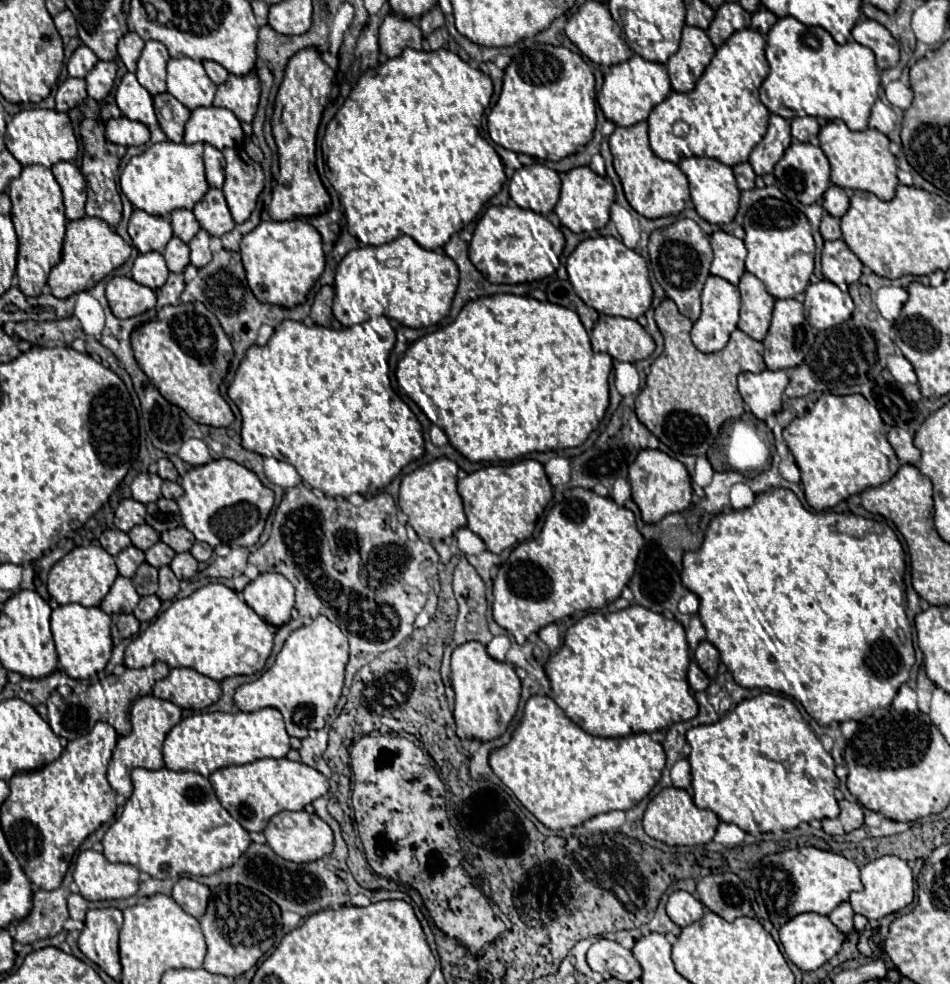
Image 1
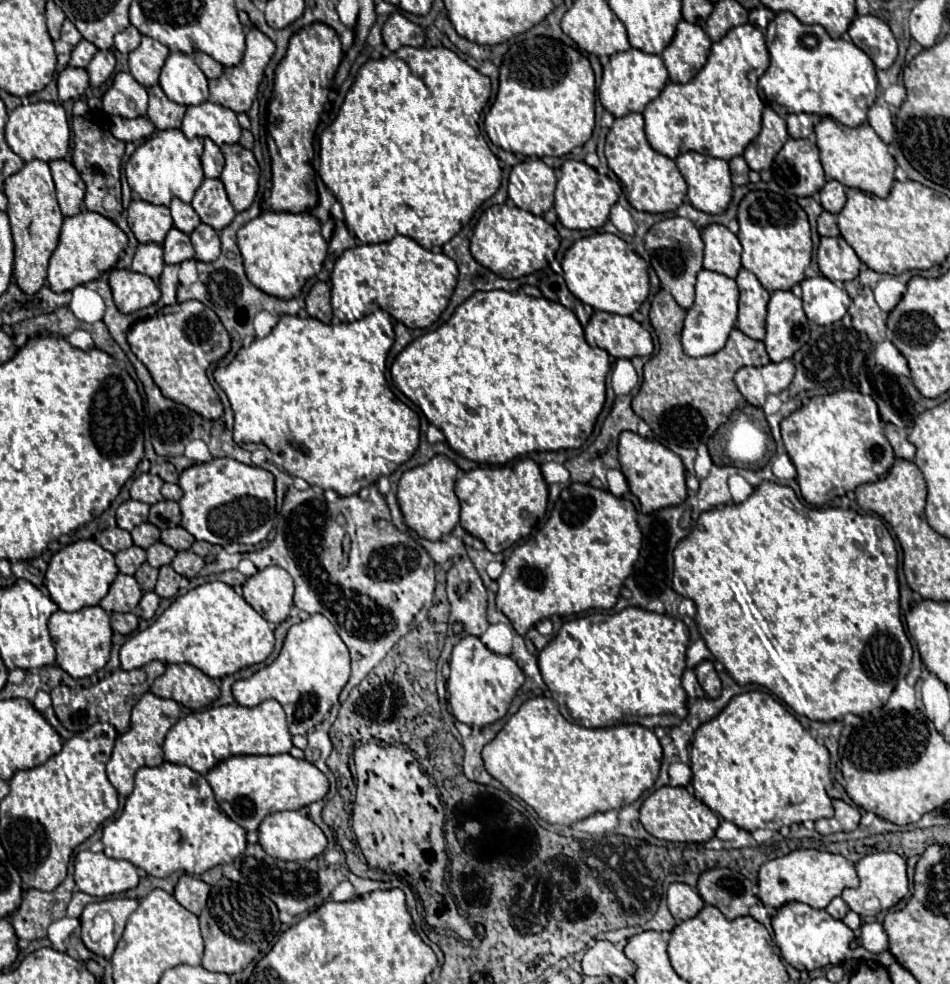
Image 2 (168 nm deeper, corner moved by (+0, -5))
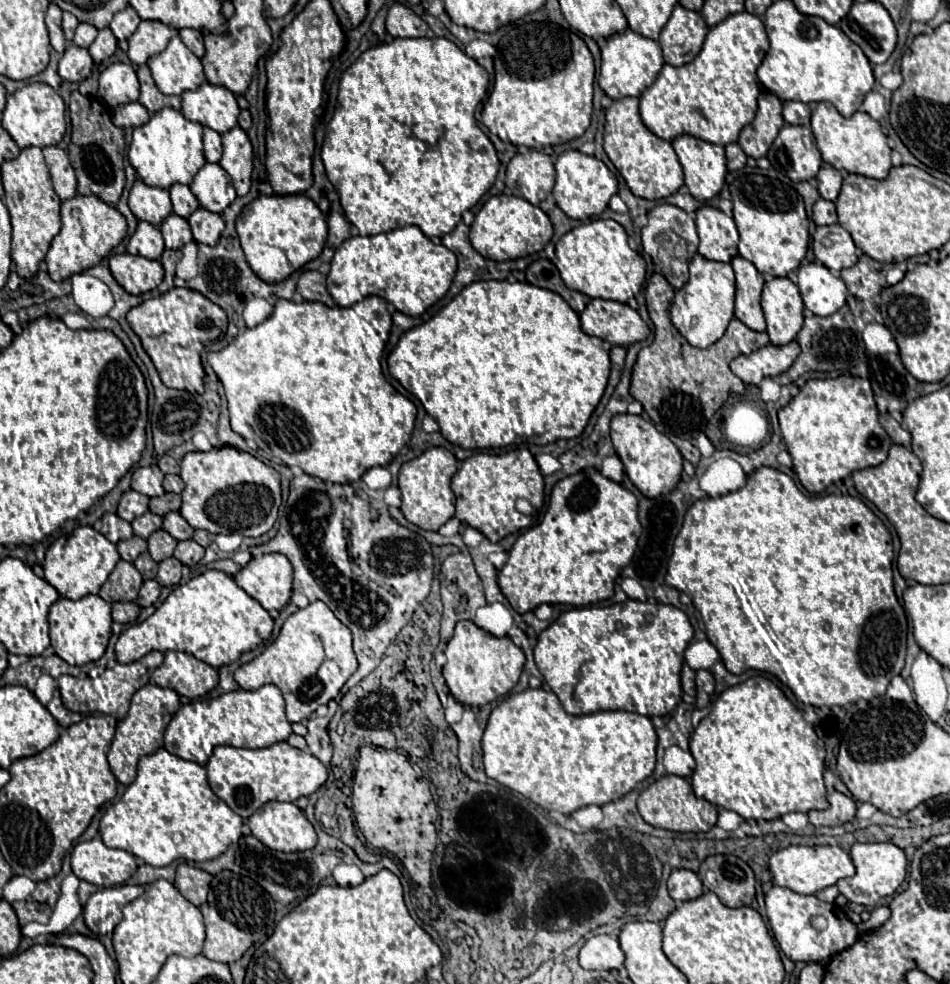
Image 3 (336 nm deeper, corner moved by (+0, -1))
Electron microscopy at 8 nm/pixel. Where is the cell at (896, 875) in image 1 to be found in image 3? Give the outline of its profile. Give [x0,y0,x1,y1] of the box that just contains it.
[838,843,906,909]

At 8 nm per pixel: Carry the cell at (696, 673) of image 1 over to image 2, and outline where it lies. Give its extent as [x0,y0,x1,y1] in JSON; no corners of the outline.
[682,669,704,697]

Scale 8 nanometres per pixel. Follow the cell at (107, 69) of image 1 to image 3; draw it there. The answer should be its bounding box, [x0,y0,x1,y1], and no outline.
[88,29,116,63]

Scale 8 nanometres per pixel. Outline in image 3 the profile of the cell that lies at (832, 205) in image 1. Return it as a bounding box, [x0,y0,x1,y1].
[816,165,842,201]

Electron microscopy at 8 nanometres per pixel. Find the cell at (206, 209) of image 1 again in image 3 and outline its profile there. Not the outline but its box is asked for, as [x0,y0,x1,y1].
[190,163,236,215]

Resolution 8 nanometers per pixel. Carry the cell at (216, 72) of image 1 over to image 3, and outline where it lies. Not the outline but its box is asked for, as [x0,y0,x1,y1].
[178,29,206,57]

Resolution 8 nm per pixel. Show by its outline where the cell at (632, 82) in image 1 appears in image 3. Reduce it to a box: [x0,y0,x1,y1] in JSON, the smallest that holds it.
[600,29,664,101]

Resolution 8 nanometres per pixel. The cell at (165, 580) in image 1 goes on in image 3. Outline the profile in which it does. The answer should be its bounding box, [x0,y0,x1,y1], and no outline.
[156,557,182,587]

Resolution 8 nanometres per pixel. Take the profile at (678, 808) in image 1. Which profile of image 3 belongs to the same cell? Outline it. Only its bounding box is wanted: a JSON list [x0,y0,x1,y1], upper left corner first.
[638,775,718,833]

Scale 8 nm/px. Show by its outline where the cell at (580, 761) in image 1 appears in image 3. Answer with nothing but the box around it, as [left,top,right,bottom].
[482,687,656,815]

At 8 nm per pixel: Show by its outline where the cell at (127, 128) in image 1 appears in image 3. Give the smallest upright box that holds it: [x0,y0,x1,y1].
[114,103,150,129]

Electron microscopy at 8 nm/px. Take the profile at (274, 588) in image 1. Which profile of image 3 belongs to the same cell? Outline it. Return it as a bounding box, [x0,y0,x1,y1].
[236,553,292,611]

